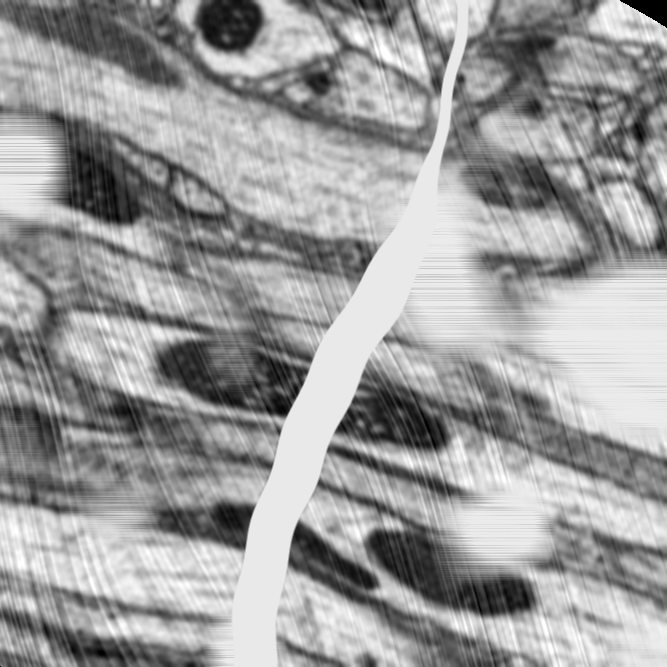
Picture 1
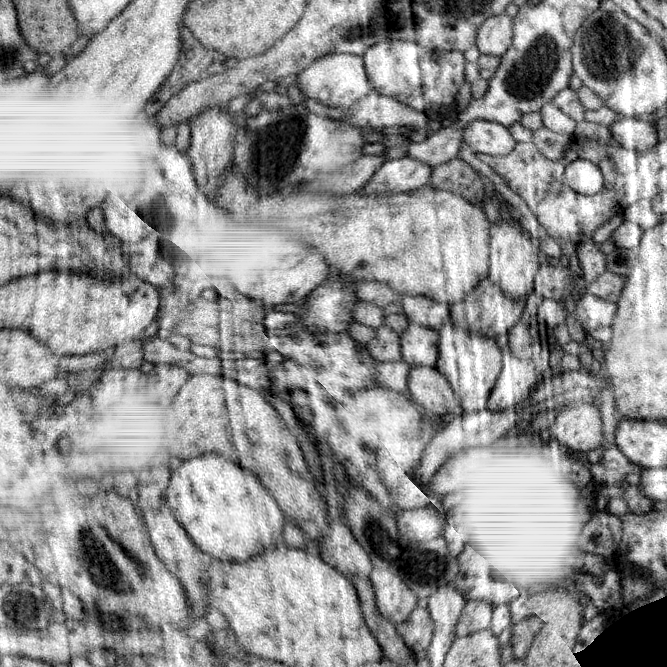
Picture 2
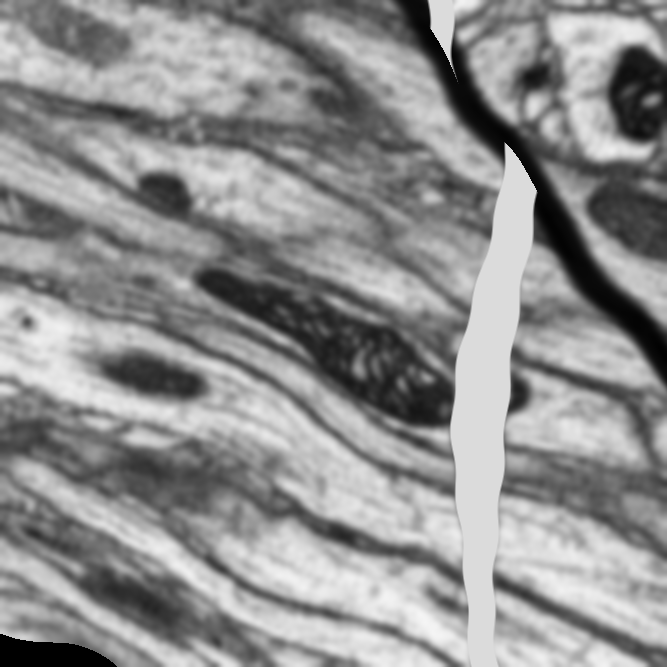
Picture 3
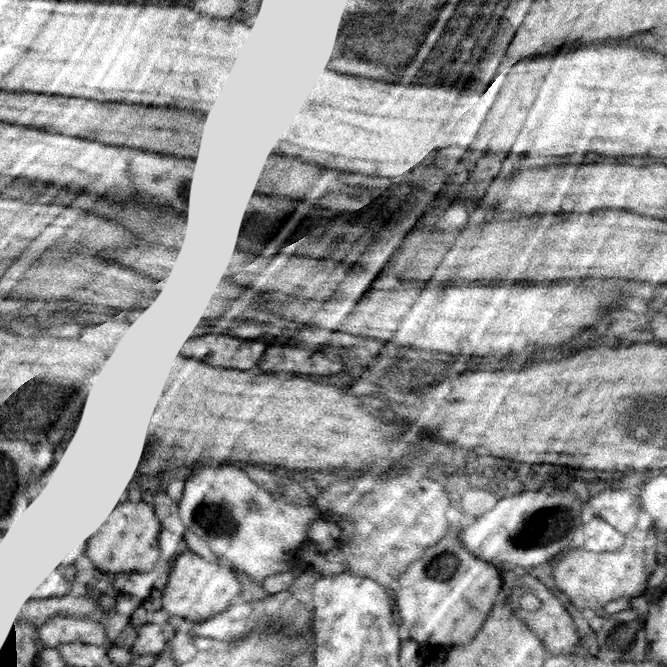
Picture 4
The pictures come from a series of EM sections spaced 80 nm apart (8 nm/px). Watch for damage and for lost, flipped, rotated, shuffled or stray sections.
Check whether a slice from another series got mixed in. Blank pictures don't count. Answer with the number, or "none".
2

